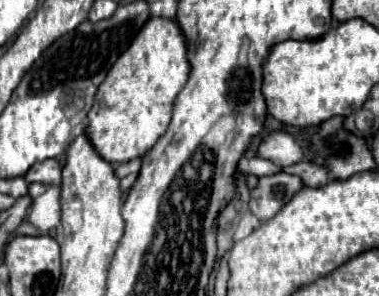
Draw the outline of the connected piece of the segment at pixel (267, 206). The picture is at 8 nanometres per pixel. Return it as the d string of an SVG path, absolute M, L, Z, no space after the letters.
M277 172L271 176L259 178L259 186L251 190L251 200L249 200L249 210L261 220L269 220L297 190L301 190L303 182L299 176L287 174L287 172Z

